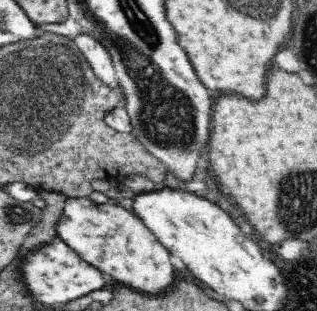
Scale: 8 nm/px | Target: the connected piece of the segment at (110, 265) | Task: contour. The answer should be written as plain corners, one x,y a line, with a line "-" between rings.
67,198
63,214
55,225
58,237
85,262
92,264
113,282
123,282
141,292
165,292
177,272
169,261
170,252
144,225
144,222
122,206
112,202
94,204
90,198

